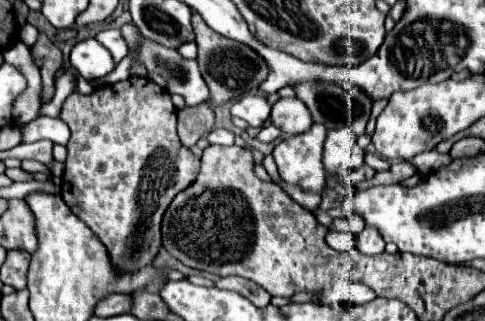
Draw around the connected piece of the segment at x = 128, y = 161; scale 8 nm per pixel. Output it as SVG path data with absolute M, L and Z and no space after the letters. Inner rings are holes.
M128 77L126 81L102 85L90 95L74 89L62 105L60 119L72 131L66 145L68 159L64 163L64 203L108 247L116 267L136 271L150 265L160 247L160 221L170 199L194 183L200 171L200 159L178 139L177 109L172 105L170 93L148 77Z

